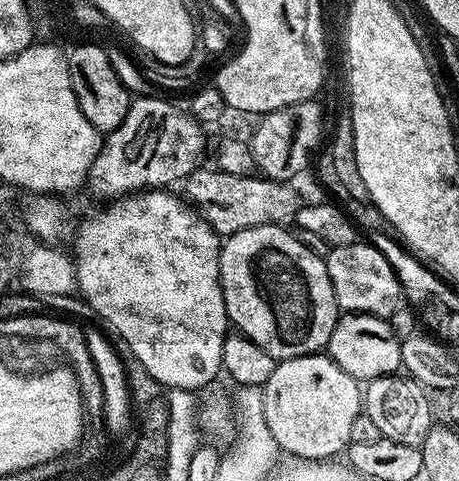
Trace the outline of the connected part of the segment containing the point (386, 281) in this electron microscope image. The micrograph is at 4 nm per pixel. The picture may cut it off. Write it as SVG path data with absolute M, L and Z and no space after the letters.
M358 240L346 246L334 246L325 257L327 276L331 276L331 288L335 292L338 311L351 314L370 314L376 318L389 320L397 306L402 305L403 293L400 280L384 258L383 253L374 248L368 241Z

